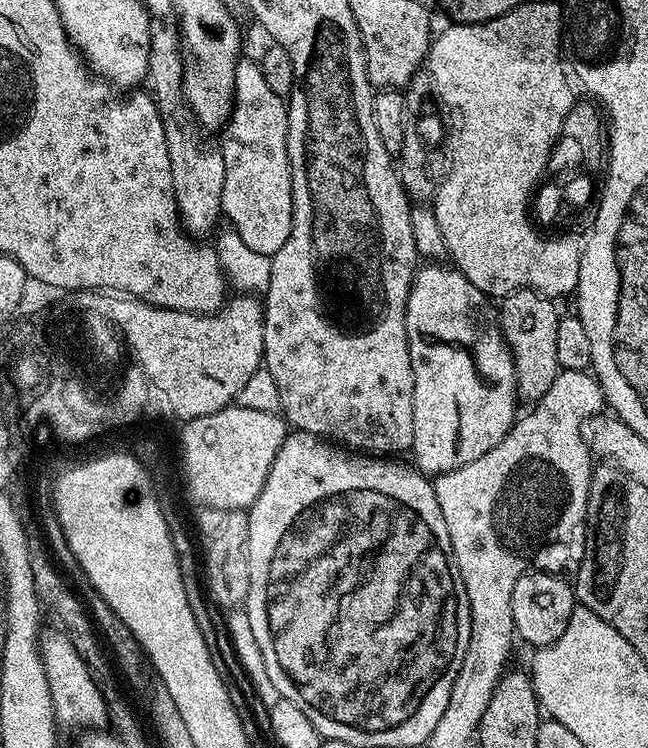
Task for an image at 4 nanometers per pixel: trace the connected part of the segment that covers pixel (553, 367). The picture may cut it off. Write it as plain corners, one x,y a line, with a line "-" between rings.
520,288
517,292
511,292
509,296
503,297
498,304
498,315
500,317
500,333
503,334
508,349
512,351
512,361
516,367
516,395
521,401
535,402
554,386
554,378
562,370
558,362
557,335
558,322
561,313
556,312
556,308
551,299
536,292
533,288

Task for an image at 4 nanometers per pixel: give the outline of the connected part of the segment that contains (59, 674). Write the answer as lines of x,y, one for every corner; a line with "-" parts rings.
45,627
39,633
38,651
41,664
45,668
46,680
49,683
50,698
57,725
79,730
100,730
109,723
107,704
101,692
101,685
92,681
94,672
78,654
66,631
59,627

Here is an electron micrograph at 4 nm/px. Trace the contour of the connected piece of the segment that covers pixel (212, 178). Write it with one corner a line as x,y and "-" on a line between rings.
156,22
152,25
146,84
150,89
152,99
156,101
156,108
162,118
162,126
166,130
166,146
170,150
170,170
174,178
174,198
176,199
176,209
180,215
180,223
184,225
184,230
189,237
204,238
200,236
206,235
208,231
211,233
221,223
219,220
222,220
224,211
222,186
226,182
226,166
222,162
219,147
212,145
211,148
210,145
204,144
203,138
200,137
201,129
184,103
184,57
180,50
180,34
175,23
159,24

